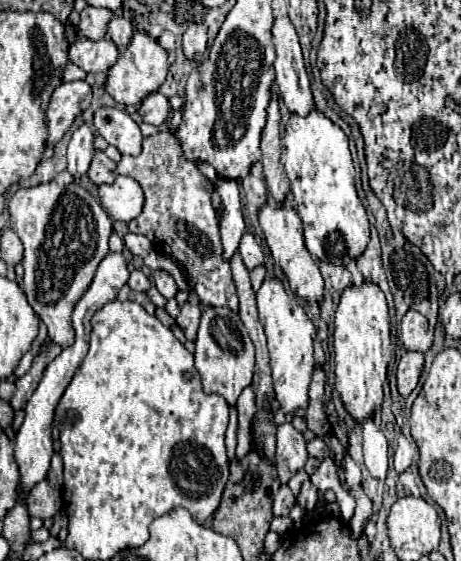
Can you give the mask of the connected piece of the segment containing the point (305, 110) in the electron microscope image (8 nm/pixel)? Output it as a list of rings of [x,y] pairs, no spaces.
[[[276,17],[272,25],[272,41],[276,45],[276,83],[280,97],[290,113],[308,115],[314,107],[310,79],[304,67],[304,57],[296,29],[288,17]]]

